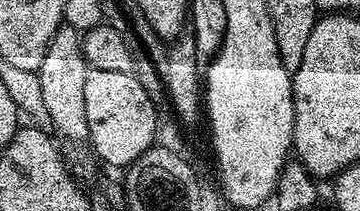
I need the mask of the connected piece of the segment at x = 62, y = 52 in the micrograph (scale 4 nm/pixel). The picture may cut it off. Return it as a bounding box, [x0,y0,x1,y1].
[36,24,90,142]

